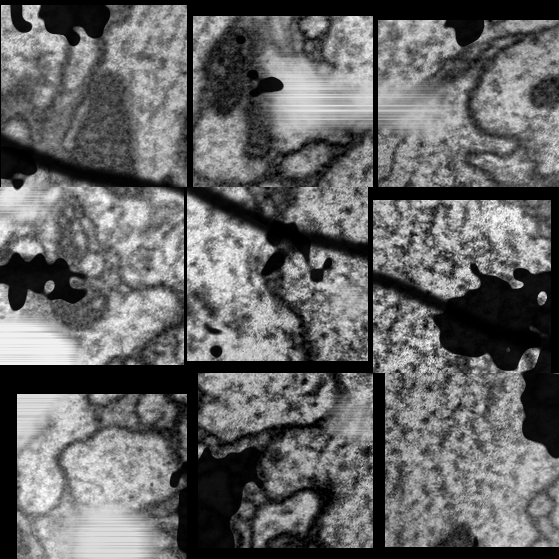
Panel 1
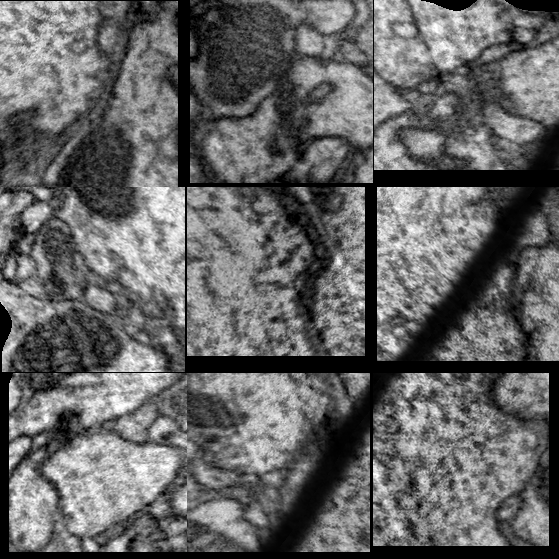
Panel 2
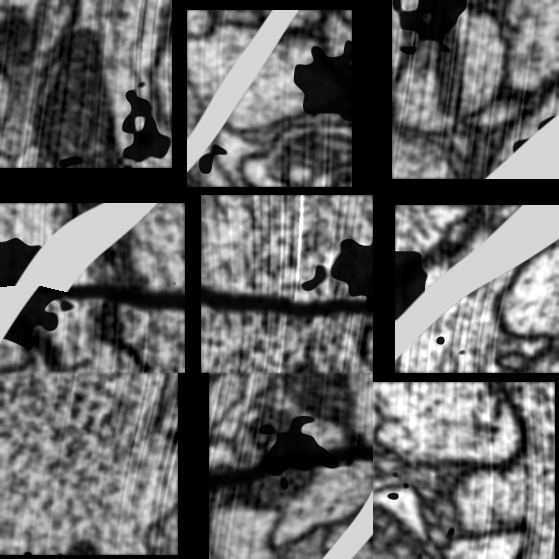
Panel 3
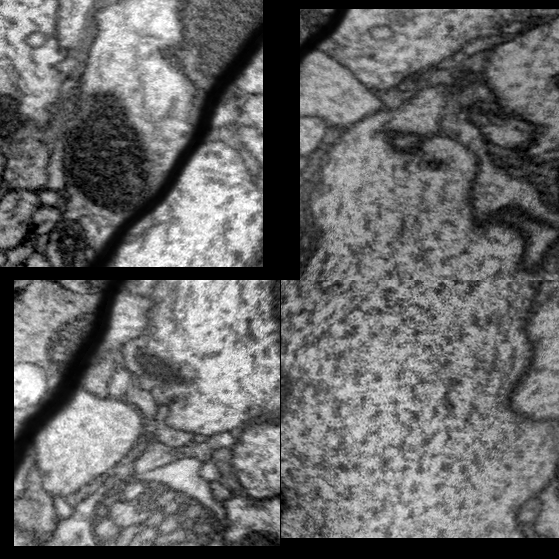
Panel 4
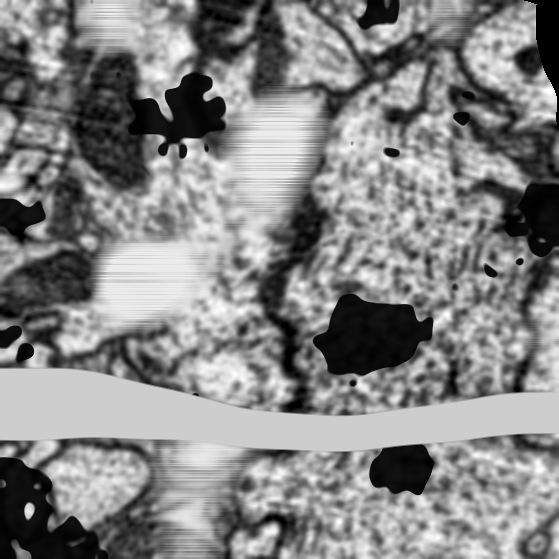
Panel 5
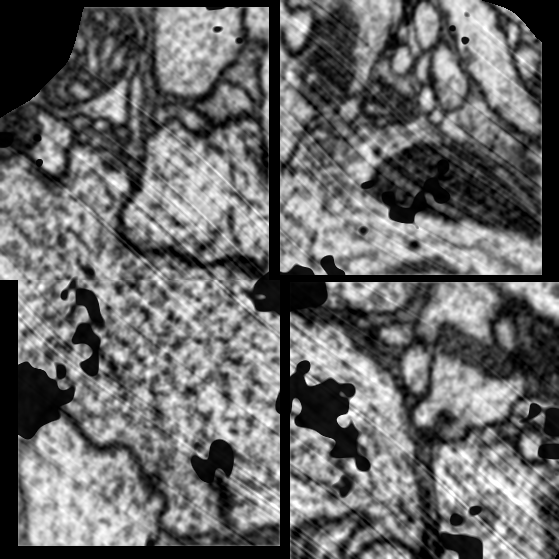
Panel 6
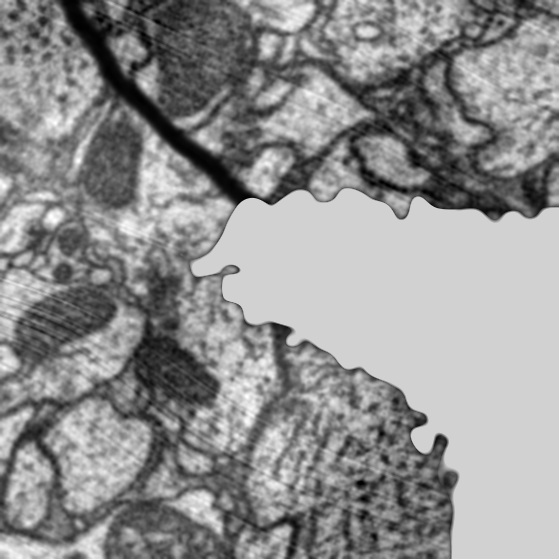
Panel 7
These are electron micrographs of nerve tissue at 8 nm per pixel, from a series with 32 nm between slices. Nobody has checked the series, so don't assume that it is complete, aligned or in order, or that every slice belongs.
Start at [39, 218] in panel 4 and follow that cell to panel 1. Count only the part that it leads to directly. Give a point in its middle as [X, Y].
[52, 196]

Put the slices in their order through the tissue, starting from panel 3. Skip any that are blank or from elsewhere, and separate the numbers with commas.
3, 1, 6, 5, 4, 2, 7

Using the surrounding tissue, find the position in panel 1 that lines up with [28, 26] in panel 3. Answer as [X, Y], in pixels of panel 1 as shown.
[51, 69]

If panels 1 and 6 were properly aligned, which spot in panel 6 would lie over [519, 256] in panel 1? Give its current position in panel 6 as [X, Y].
[228, 506]

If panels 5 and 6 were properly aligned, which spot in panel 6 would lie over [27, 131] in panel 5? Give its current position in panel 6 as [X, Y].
[479, 104]

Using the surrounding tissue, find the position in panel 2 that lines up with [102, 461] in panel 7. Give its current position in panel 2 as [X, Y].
[111, 483]

